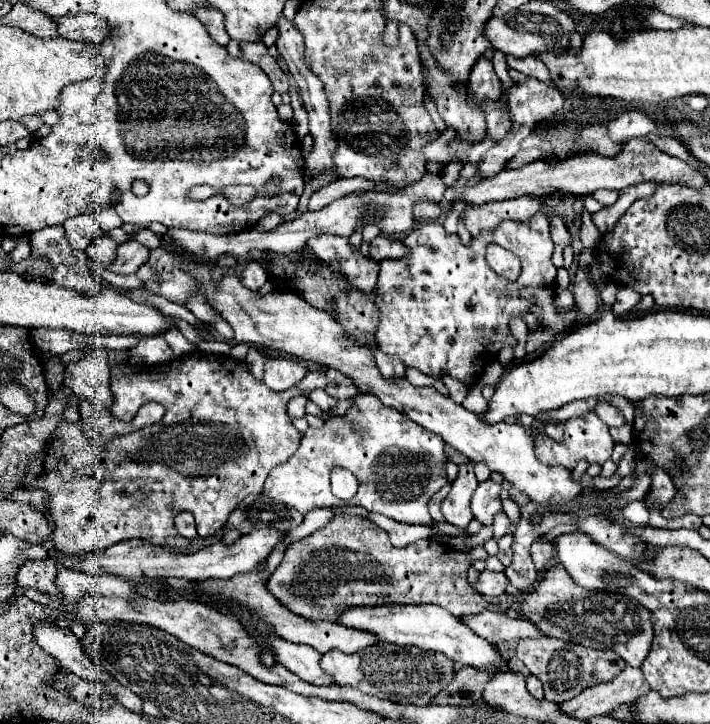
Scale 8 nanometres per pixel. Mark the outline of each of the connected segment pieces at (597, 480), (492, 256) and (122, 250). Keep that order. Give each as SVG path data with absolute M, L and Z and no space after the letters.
M614 475L611 478L604 478L601 476L597 476L593 478L594 485L598 487L598 489L616 489L618 487L618 483L620 483L620 475Z
M490 243L487 247L486 261L494 273L502 275L508 281L516 281L522 269L520 259L514 253L494 243Z
M130 239L130 241L126 241L126 243L122 243L122 245L118 247L116 259L108 265L108 269L110 269L112 273L130 275L130 273L136 273L136 269L138 269L140 265L144 265L146 259L148 259L148 249L146 249L142 243Z

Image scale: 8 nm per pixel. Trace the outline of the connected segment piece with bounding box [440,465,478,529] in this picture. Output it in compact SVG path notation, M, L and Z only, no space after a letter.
M460 465L460 475L456 481L452 481L450 493L442 499L442 515L448 523L466 529L468 523L474 519L470 511L470 499L476 491L478 481L474 477L474 465Z

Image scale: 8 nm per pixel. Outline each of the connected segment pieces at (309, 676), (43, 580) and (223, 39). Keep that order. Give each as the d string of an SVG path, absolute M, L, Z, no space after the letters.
M274 633L268 635L268 645L270 645L272 653L276 655L276 661L280 665L284 665L286 669L290 669L292 673L296 673L300 679L314 683L314 685L332 685L334 683L332 675L328 675L320 667L322 653L318 653L316 649L312 649L308 645L288 643Z
M44 559L44 561L26 561L20 567L16 581L22 587L32 587L42 593L58 593L54 585L54 577L56 577L56 565Z
M204 7L204 9L196 9L194 15L208 27L208 31L210 31L210 35L212 35L212 39L214 39L216 43L228 45L230 37L228 37L228 33L226 33L226 29L224 29L224 17L222 17L218 11Z

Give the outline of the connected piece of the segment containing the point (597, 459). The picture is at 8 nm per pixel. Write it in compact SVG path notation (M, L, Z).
M592 411L586 413L584 417L576 417L576 419L570 419L564 423L564 437L560 441L554 441L552 437L548 437L544 431L536 435L534 439L534 447L536 457L540 463L544 465L560 465L560 467L566 467L568 471L572 471L576 467L578 461L586 461L588 465L592 463L598 463L602 465L604 461L610 459L612 455L612 447L614 447L614 441L608 433L608 425L604 425Z

